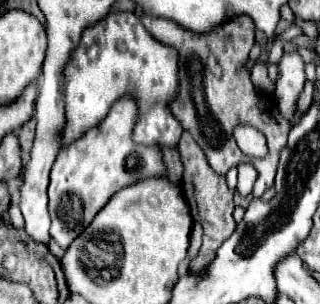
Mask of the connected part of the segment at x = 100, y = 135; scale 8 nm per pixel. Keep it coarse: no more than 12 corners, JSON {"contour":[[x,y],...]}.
{"contour":[[136,103],[58,153],[50,235],[62,249],[116,191],[166,175],[130,139]]}

